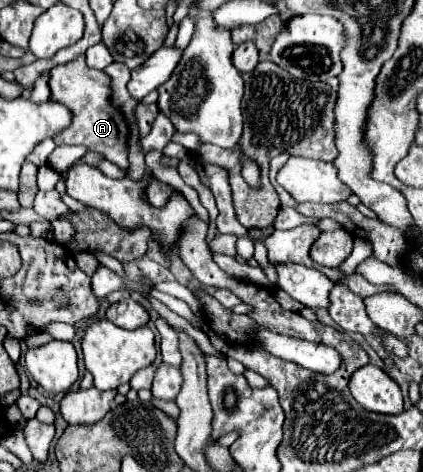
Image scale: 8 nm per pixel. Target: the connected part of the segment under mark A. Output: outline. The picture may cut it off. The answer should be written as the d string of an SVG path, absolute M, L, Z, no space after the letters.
M79 55L75 61L69 61L65 65L51 69L49 87L51 87L51 99L61 101L73 113L71 125L65 131L61 131L59 135L55 135L53 141L57 145L67 145L65 141L75 141L75 145L83 145L91 151L97 151L97 153L105 155L105 159L109 159L111 163L127 169L129 167L129 161L127 161L129 123L127 123L125 115L111 103L111 95L113 95L111 77L105 71L87 67L85 55Z

